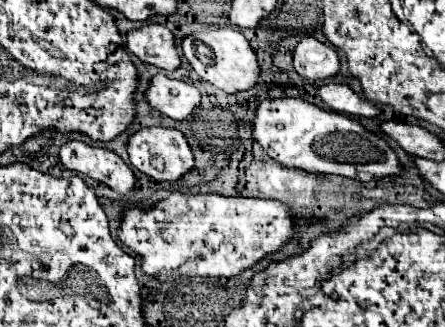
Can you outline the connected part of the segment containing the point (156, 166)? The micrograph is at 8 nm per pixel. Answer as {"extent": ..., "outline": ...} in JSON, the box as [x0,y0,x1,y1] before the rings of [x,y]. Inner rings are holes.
{"extent":[128,128,194,182],"outline":[[[146,128],[130,136],[128,140],[128,154],[130,162],[142,174],[158,180],[158,182],[174,182],[180,180],[186,172],[194,168],[194,154],[182,136],[182,132],[172,128]]]}

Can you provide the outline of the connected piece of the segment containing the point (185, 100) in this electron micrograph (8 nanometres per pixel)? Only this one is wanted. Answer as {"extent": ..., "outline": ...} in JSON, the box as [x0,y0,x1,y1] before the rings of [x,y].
{"extent":[146,74,202,120],"outline":[[[156,74],[146,92],[148,104],[160,110],[172,120],[186,120],[194,108],[202,102],[200,90],[182,80],[170,80],[164,74]]]}

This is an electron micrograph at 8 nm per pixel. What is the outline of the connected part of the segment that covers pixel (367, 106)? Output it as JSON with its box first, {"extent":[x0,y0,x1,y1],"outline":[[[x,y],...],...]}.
{"extent":[318,84,382,116],"outline":[[[326,84],[318,90],[320,98],[336,112],[350,114],[350,116],[380,116],[382,108],[372,104],[370,100],[360,98],[350,86],[346,84]]]}

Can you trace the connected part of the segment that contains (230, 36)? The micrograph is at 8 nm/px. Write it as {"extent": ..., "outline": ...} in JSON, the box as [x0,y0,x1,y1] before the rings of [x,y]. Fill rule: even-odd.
{"extent":[182,26,260,94],"outline":[[[208,26],[208,30],[200,30],[188,38],[184,38],[182,42],[182,48],[184,48],[184,56],[188,58],[188,62],[192,64],[192,68],[198,72],[198,76],[210,84],[214,84],[216,88],[224,90],[226,94],[236,94],[236,92],[242,92],[242,90],[248,90],[252,88],[258,78],[260,78],[260,66],[258,66],[258,60],[256,60],[256,54],[254,50],[250,48],[248,40],[244,38],[242,32],[234,30],[232,26],[224,26],[224,28],[218,28],[218,26]],[[198,44],[204,44],[212,50],[214,54],[214,64],[208,66],[208,64],[202,64],[196,56],[196,46]]]}

